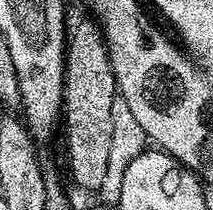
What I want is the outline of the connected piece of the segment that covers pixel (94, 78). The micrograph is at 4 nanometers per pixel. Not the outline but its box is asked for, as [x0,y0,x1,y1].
[63,19,119,193]

